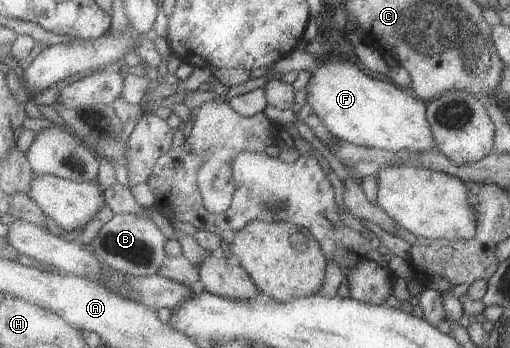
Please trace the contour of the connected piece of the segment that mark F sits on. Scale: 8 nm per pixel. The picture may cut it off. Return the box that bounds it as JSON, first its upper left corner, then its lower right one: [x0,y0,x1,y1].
[307,53,437,152]

